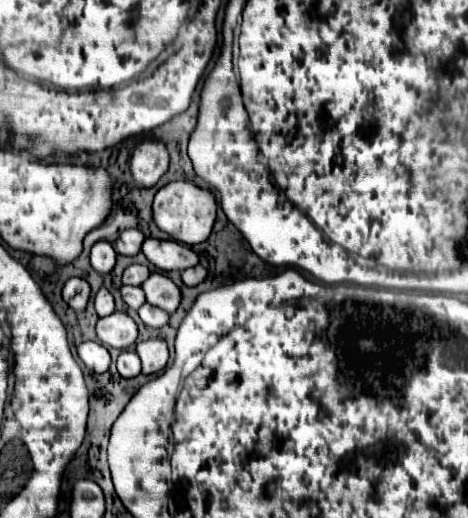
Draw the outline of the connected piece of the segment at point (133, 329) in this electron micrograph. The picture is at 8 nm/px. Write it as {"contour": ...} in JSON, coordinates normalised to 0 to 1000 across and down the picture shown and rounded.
{"contour":[[[244,600],[239,608],[209,616],[205,643],[222,666],[261,678],[265,670],[274,670],[291,658],[295,631],[278,608]]]}

